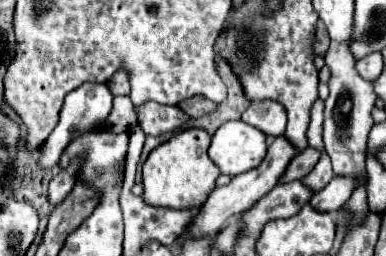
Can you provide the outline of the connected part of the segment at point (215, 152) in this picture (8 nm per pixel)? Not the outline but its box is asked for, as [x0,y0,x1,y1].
[209,121,265,177]

